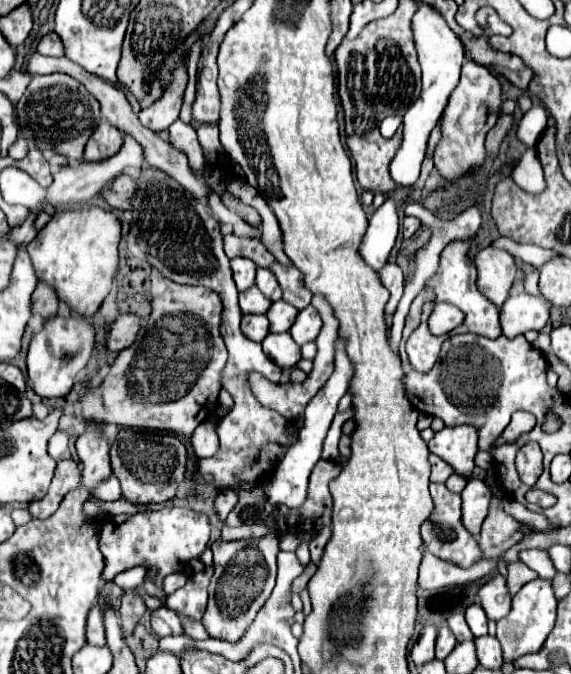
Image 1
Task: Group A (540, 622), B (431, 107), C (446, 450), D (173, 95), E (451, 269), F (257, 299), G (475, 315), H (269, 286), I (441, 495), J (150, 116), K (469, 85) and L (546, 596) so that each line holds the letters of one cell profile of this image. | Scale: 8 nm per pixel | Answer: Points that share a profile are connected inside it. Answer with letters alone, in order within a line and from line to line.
A L
B
C
D J
E G
F
H
I
K

